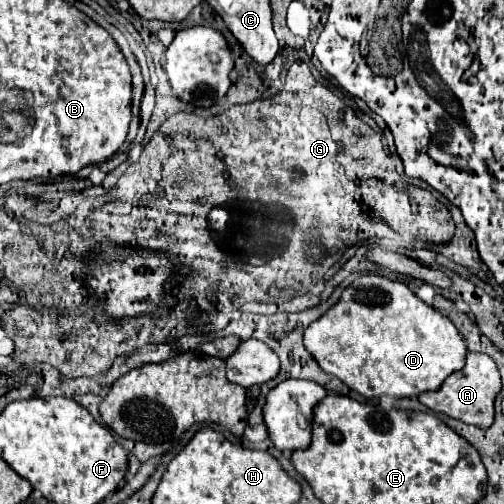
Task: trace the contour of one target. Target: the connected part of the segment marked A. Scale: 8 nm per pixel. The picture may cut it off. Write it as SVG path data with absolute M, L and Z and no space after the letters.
M469 353L463 369L449 375L447 381L443 383L443 387L439 387L439 391L419 395L419 401L435 413L445 413L463 423L487 429L493 423L493 415L495 415L493 403L495 403L495 397L499 391L501 391L501 377L499 377L499 371L497 371L493 359L485 353Z

